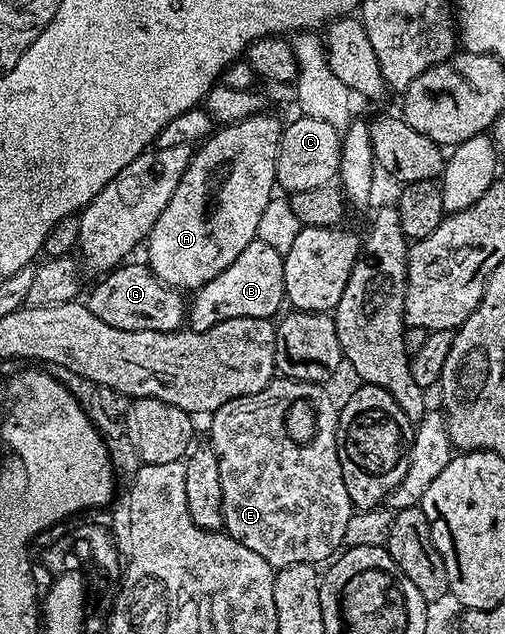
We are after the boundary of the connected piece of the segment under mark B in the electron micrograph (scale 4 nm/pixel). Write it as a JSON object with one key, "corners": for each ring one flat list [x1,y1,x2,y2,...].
{"corners":[[258,240,247,244,247,248,243,248,243,252,239,252,239,256,235,256,235,260,231,260,231,264,227,264,227,268,223,268,223,272,219,272,219,276,215,276,215,280,203,284,200,290,192,295,193,302,191,298,187,306,188,329,194,332,207,332,207,328,215,328,215,324,232,318,272,319,273,313,280,308,281,302,283,306,286,301,285,281,283,280,284,263,285,259,282,254,275,251,270,245]]}

